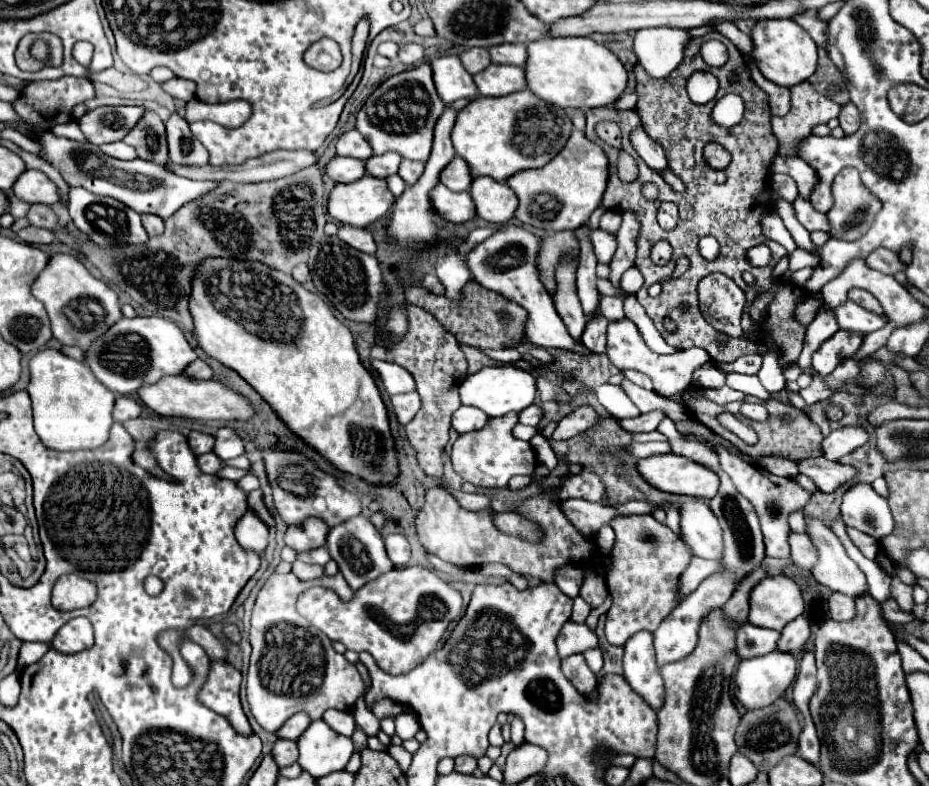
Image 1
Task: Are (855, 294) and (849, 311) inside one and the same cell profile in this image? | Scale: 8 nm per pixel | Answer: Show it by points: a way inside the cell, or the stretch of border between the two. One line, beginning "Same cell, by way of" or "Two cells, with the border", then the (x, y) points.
Two cells, with the border (848, 299), (857, 303), (866, 311), (870, 311), (870, 313), (880, 316), (885, 313)

